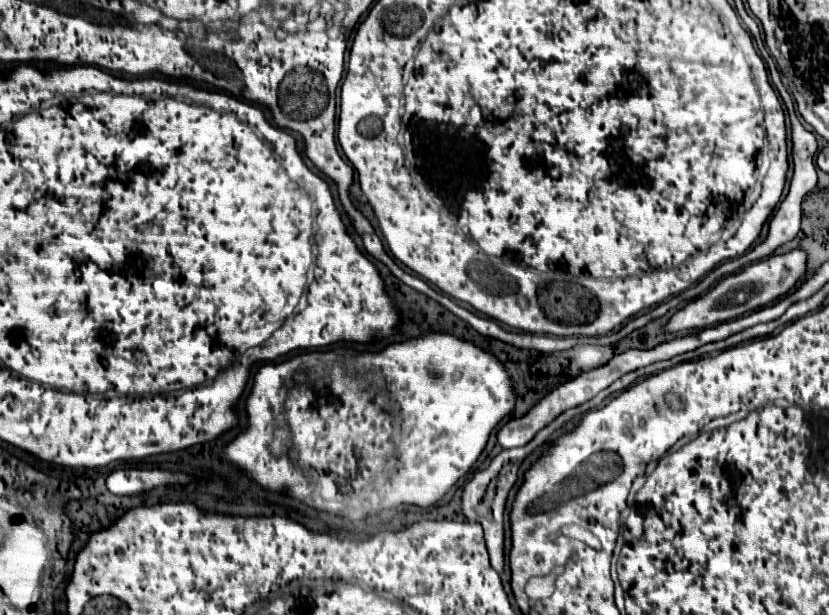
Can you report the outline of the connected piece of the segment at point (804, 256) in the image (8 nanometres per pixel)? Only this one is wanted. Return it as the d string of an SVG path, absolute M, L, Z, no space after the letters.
M800 247L790 253L784 253L784 255L772 255L768 259L756 261L756 263L744 267L742 271L724 277L710 293L698 297L696 301L692 301L692 305L686 305L682 311L678 311L670 319L670 323L666 325L664 331L678 333L682 329L708 327L708 325L716 325L716 323L722 323L728 319L736 319L758 307L766 307L766 305L778 301L778 297L788 295L796 287L796 283L806 277L806 267L808 267L808 253Z

